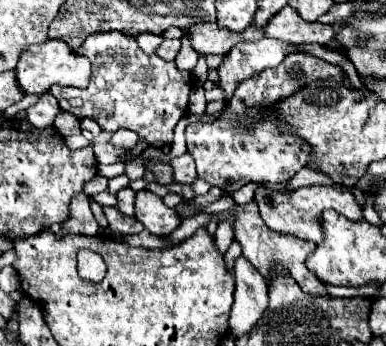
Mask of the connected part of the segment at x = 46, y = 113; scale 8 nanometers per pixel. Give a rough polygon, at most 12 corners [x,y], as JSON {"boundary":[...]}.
{"boundary":[[50,92],[40,94],[38,102],[26,110],[32,126],[54,124],[60,112]]}

